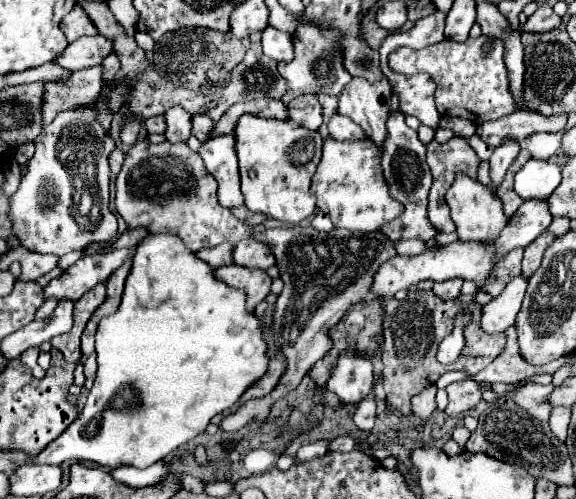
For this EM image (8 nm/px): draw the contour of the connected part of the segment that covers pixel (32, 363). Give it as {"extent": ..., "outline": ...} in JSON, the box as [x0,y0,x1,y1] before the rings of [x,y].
{"extent":[20,347,46,379],"outline":[[[32,347],[32,349],[28,349],[28,351],[24,351],[24,353],[20,355],[20,361],[22,361],[26,367],[30,367],[36,378],[41,379],[46,374],[46,371],[41,370],[41,367],[39,367],[37,363],[38,353],[40,353],[40,349],[38,349],[38,347]]]}

